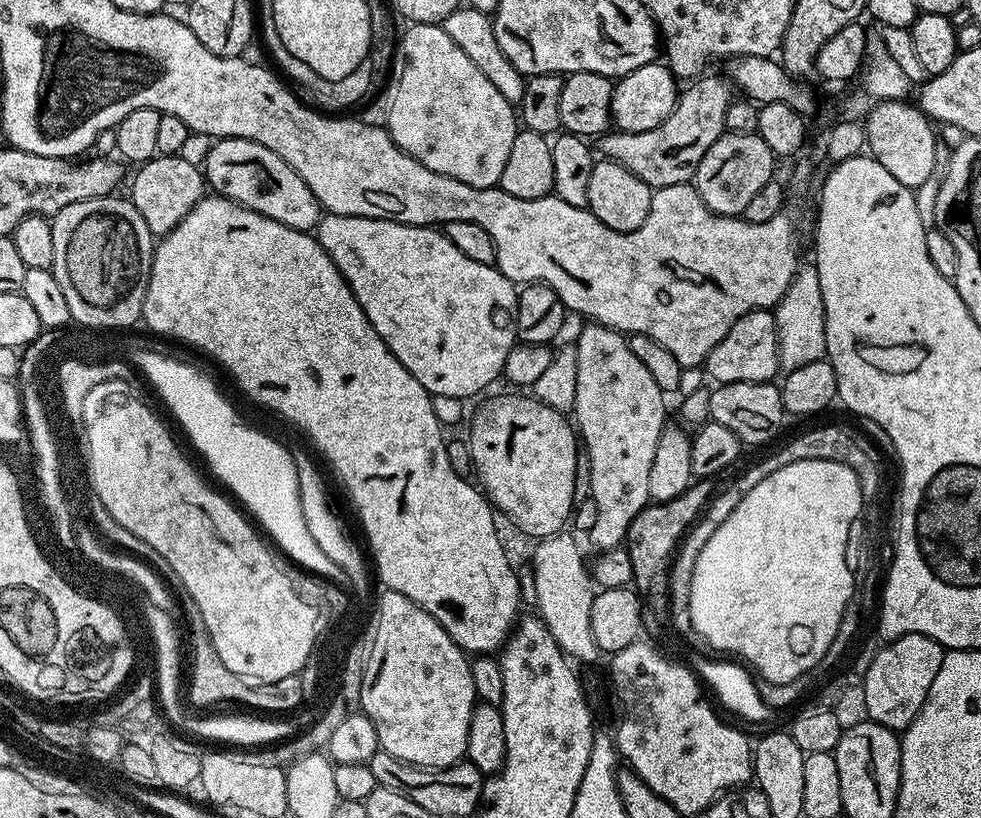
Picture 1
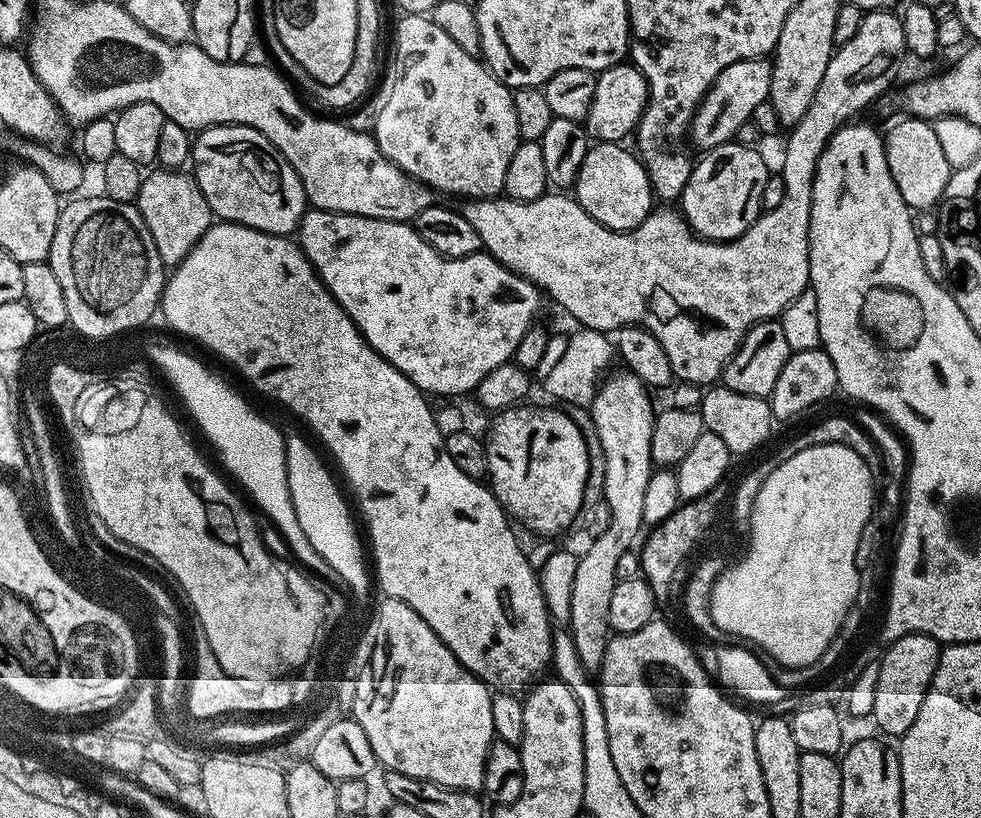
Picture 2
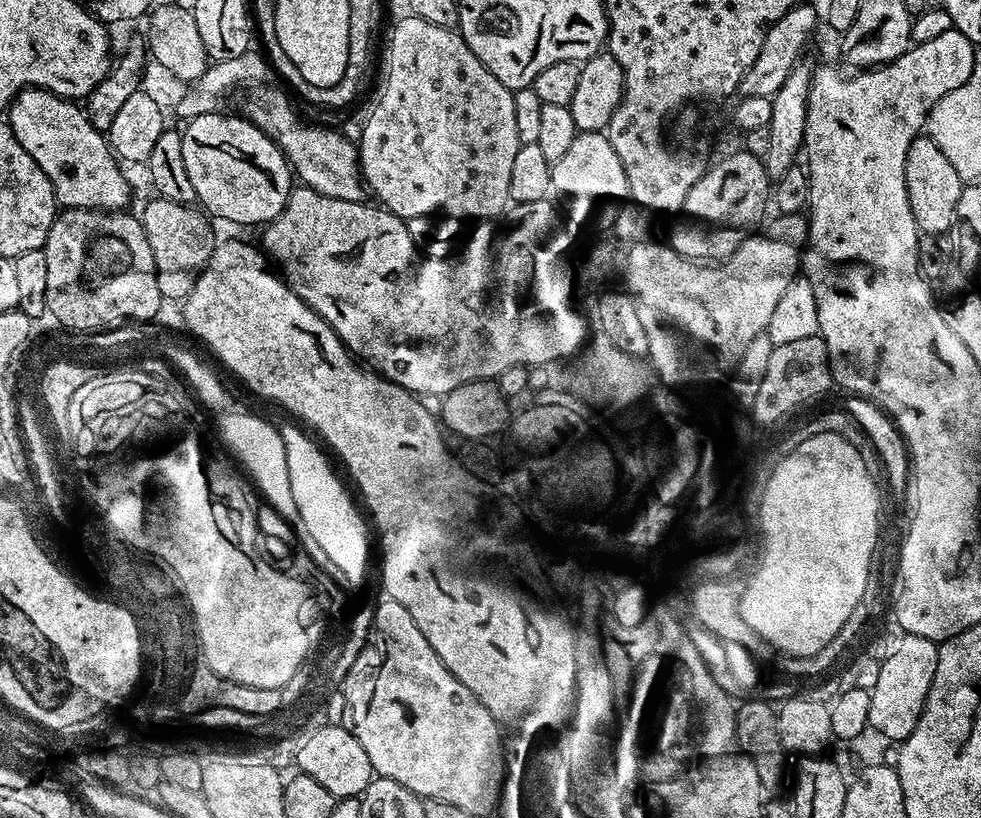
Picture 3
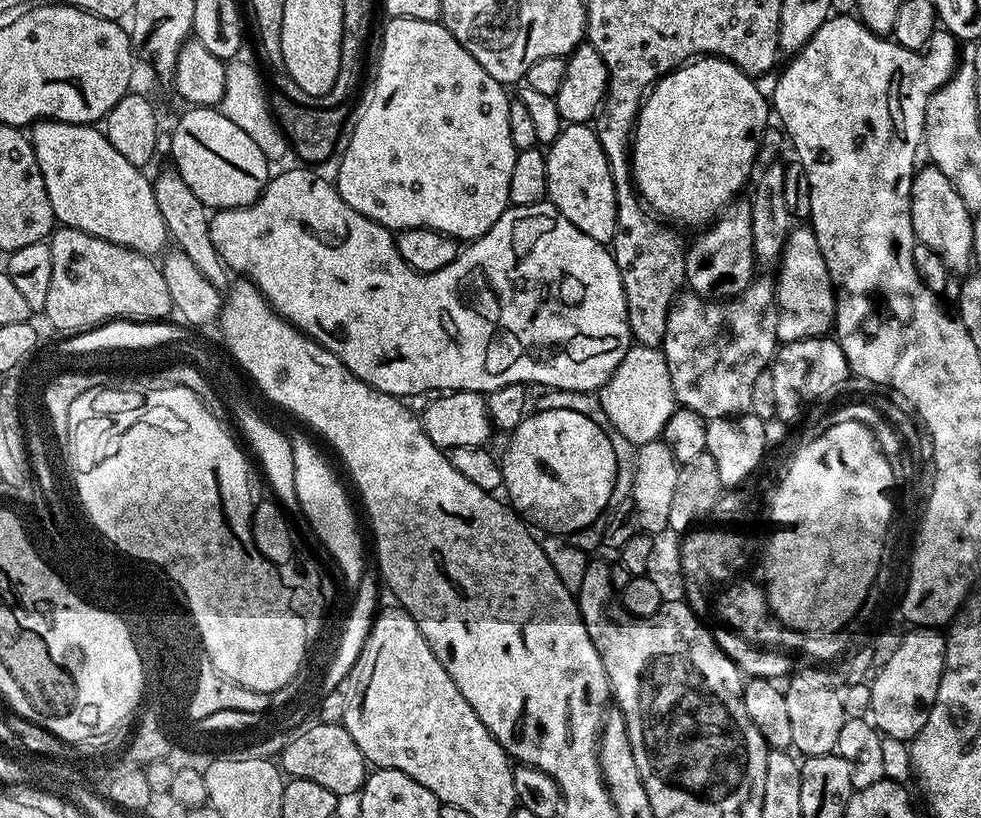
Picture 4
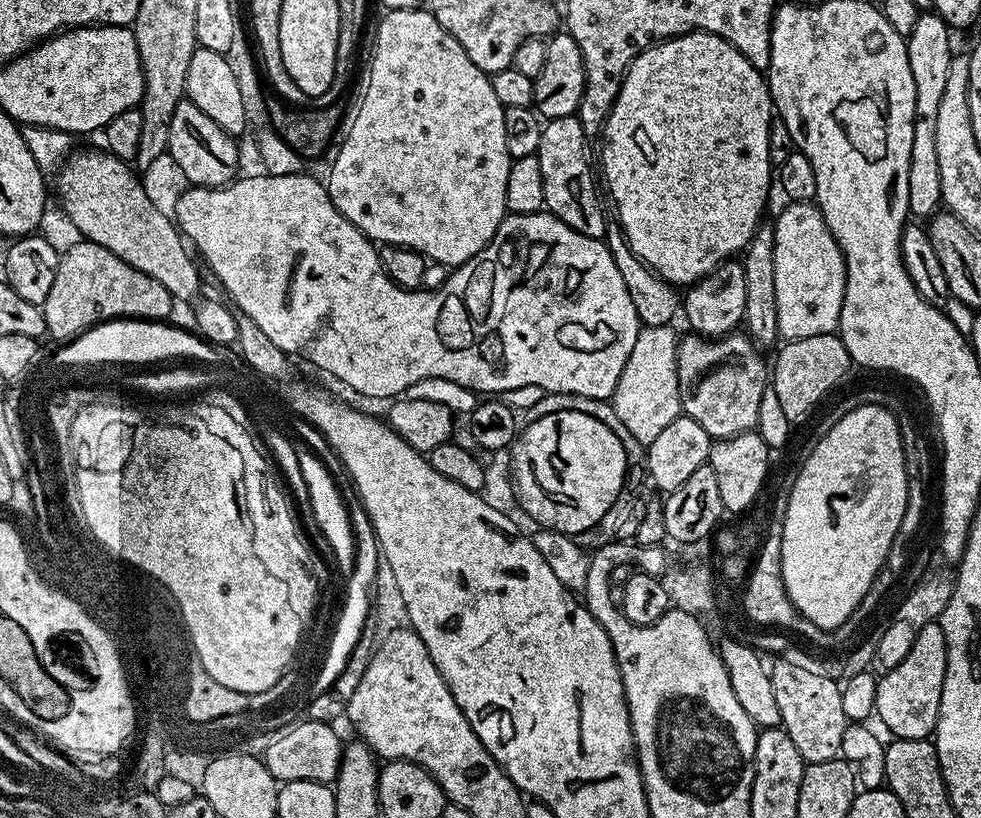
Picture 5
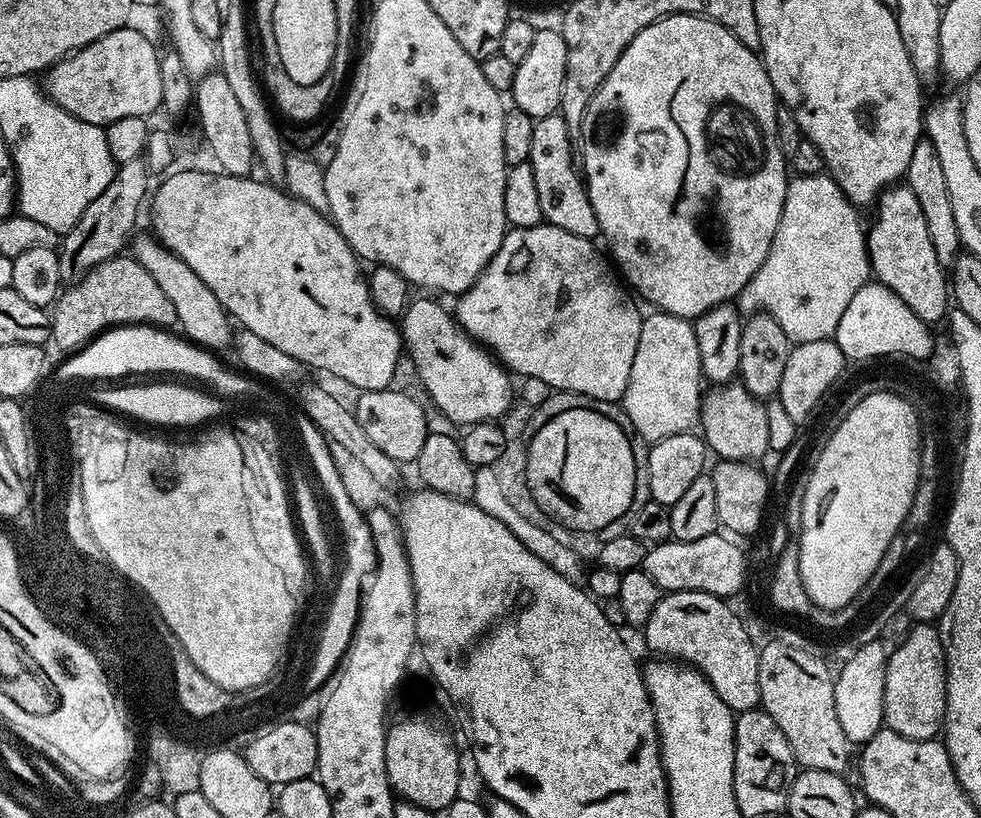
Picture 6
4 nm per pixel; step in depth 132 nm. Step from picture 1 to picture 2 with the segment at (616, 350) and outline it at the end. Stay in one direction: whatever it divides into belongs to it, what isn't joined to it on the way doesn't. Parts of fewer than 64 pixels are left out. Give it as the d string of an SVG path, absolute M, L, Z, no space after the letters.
M613 371L601 383L590 405L594 438L602 444L605 455L602 500L609 504L609 528L600 537L593 539L584 553L579 553L574 570L574 591L570 594L570 618L566 622L566 627L574 638L578 658L590 674L599 673L606 658L612 632L610 598L617 582L618 558L630 551L640 528L645 527L642 505L646 486L654 471L651 458L654 409L652 410L652 400L648 397L651 396L650 390L632 372L619 371Z

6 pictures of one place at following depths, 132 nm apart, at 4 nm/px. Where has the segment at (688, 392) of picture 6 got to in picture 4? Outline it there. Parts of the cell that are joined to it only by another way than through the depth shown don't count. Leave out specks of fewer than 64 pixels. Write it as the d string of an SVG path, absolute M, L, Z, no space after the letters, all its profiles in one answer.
M641 344L629 347L622 362L612 371L604 387L599 389L598 397L602 410L606 410L606 415L613 424L613 433L619 439L629 440L637 446L661 439L664 427L670 422L672 412L678 407L674 386L670 382L670 366L666 366L663 351L660 348L647 348Z

